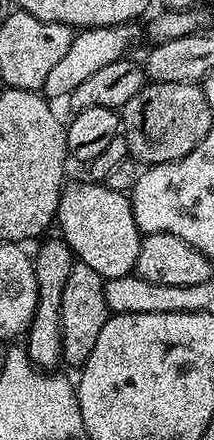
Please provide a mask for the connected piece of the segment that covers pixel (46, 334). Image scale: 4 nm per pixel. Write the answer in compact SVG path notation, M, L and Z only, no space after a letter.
M44 238L36 251L33 251L35 280L37 281L37 309L31 318L31 325L25 332L25 348L28 357L40 369L55 369L63 358L61 349L61 293L65 289L65 280L69 278L69 269L76 263L71 246L62 238Z

